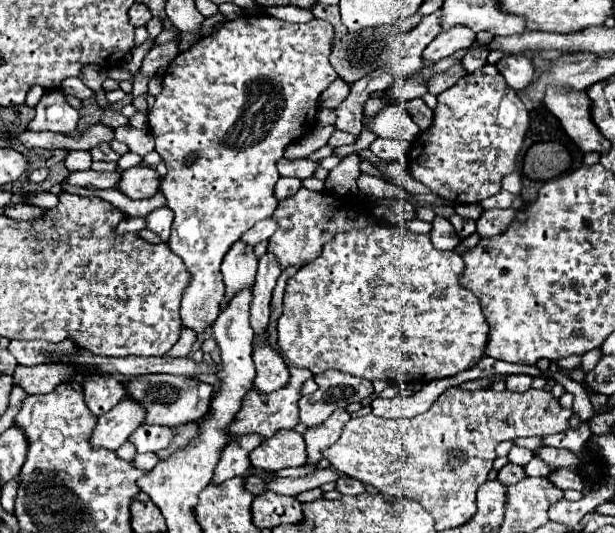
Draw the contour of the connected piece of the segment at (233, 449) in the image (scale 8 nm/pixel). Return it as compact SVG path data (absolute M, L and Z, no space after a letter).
M248 434L248 436L240 436L236 438L234 442L230 442L222 456L220 456L220 462L214 470L214 478L210 484L222 484L224 480L228 478L234 478L234 476L240 476L240 478L246 478L252 470L250 466L250 458L248 454L262 442L262 436L256 436L256 434Z

